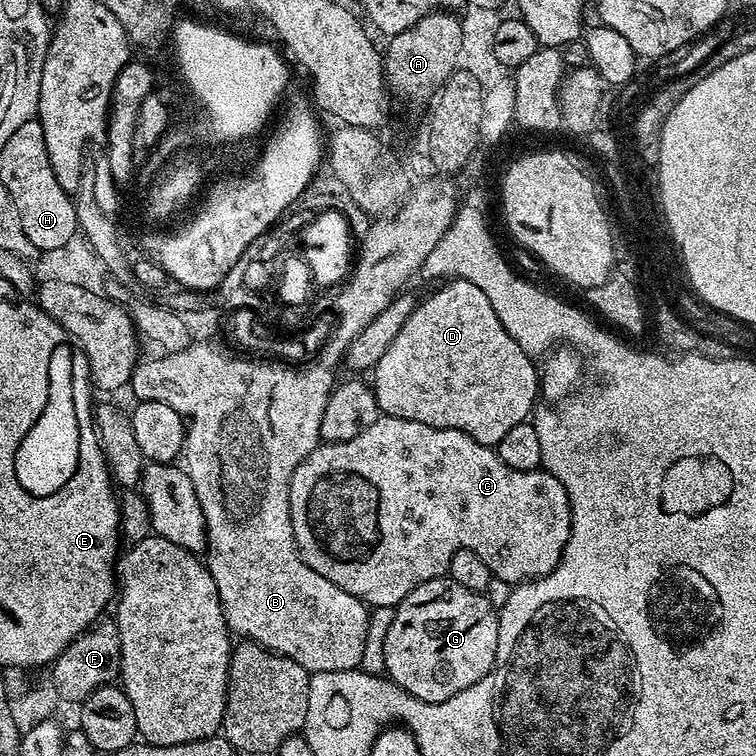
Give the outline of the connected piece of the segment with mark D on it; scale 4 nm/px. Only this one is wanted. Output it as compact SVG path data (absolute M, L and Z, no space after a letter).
M452 278L433 296L413 307L402 330L398 330L398 338L390 342L386 354L382 354L376 364L374 375L376 401L383 415L406 418L410 422L426 422L426 426L435 428L462 430L470 434L474 442L489 446L502 442L512 427L525 423L533 415L537 407L536 396L538 400L540 392L537 361L528 356L526 350L510 338L506 326L498 322L490 298L486 298L474 282L459 278Z

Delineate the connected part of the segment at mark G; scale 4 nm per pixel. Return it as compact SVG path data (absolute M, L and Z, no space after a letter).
M447 575L422 582L396 605L384 632L387 679L422 702L446 702L478 682L494 666L500 617L487 595L458 586Z

